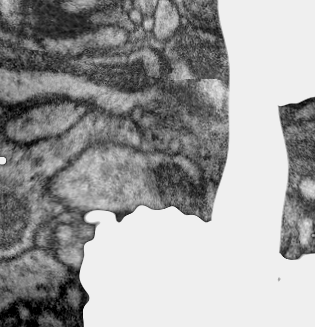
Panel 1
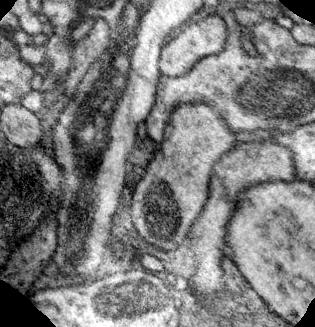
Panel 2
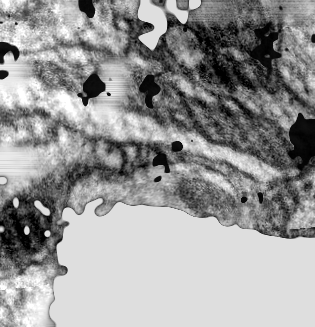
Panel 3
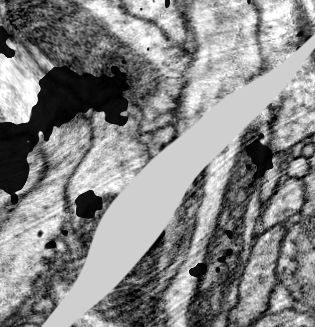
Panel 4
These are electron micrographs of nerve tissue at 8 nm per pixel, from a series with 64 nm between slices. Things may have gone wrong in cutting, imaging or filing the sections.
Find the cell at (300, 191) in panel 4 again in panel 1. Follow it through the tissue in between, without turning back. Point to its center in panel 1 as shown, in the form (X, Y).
(166, 22)

